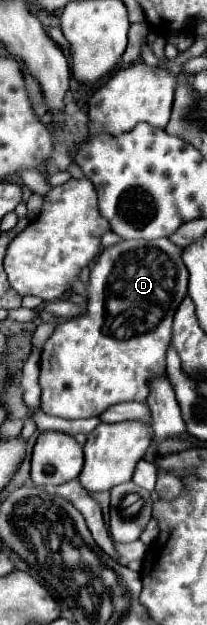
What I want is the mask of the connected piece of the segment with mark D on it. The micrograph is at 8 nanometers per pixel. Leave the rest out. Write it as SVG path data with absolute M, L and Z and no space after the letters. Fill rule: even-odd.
M159 238L159 240L123 240L119 244L113 244L109 248L103 248L101 254L97 256L93 268L91 268L91 278L87 284L87 312L81 316L75 316L67 322L57 324L55 332L51 334L51 338L43 344L43 352L41 352L41 372L39 372L39 386L41 386L41 410L49 416L59 416L59 418L67 418L67 420L77 420L77 418L91 418L91 416L99 416L103 414L103 410L107 410L113 404L119 402L145 402L149 396L149 382L153 378L165 376L165 354L171 342L171 322L173 322L173 314L177 310L177 306L181 304L181 300L187 294L187 280L189 280L189 272L181 260L183 248L175 246L169 238Z

